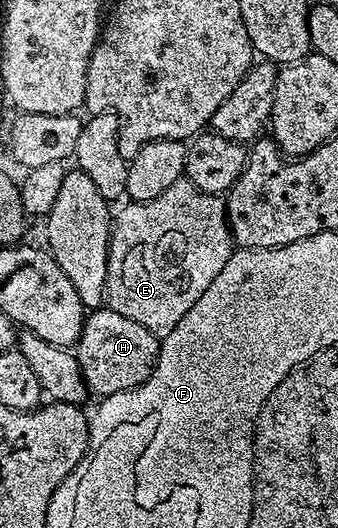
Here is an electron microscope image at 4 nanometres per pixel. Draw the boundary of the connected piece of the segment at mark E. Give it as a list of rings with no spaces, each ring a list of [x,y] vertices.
[[[181,177],[171,187],[165,188],[157,200],[128,201],[126,205],[113,218],[105,306],[129,320],[137,320],[137,324],[149,328],[149,332],[161,340],[177,328],[177,320],[197,304],[197,296],[213,284],[217,272],[221,272],[225,260],[229,260],[233,239],[227,226],[227,204],[220,195],[202,194],[186,177]]]

